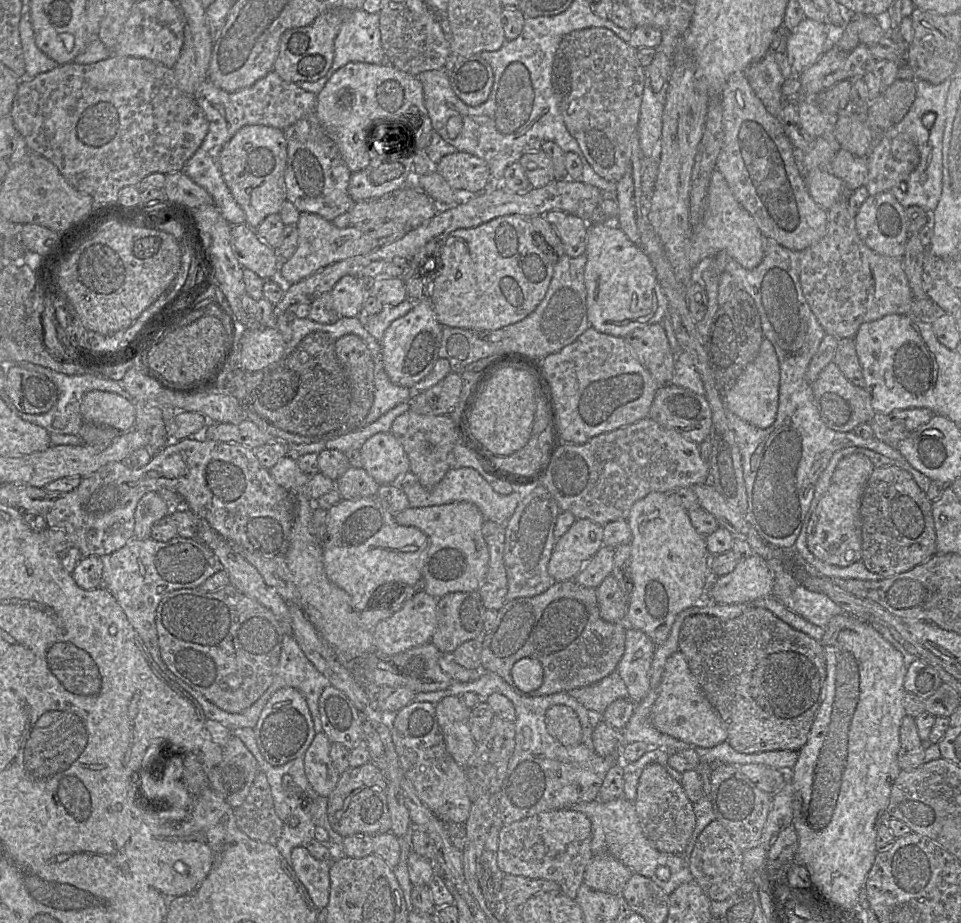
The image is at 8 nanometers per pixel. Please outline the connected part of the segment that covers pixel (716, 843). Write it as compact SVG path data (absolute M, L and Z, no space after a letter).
M716 819L701 832L688 861L694 880L712 901L728 899L749 880L743 869L743 851Z

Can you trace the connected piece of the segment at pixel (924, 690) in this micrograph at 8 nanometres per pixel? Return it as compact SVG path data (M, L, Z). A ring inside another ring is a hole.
M921 659L912 662L904 678L904 689L926 700L942 685L942 680L935 668Z

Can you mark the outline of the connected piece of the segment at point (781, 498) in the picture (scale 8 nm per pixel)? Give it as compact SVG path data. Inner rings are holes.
M765 236L762 237L762 244L763 259L753 269L742 267L725 251L719 251L715 255L715 261L721 272L727 272L733 277L736 289L746 291L753 298L760 315L763 336L772 343L776 351L780 369L776 419L771 426L762 429L744 421L728 409L725 410L725 415L742 458L743 479L748 500L745 518L769 545L793 550L813 498L816 482L835 452L854 446L875 451L892 460L903 461L905 458L898 450L875 437L864 439L857 436L854 431L838 432L828 428L821 420L814 403L812 384L806 378L806 370L826 333L812 312L801 288L800 252L790 250Z

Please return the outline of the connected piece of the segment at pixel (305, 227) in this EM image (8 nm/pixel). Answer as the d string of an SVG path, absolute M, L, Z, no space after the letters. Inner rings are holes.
M300 212L296 228L297 249L288 260L282 260L279 267L278 279L285 285L297 283L332 263L372 251L372 240L368 234L353 226L337 228L317 214Z

